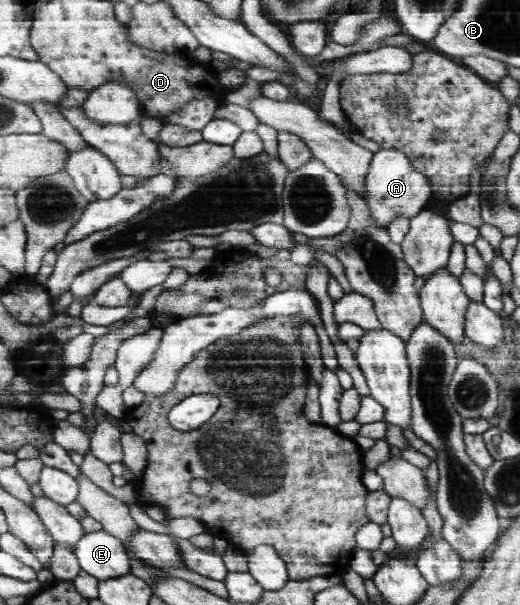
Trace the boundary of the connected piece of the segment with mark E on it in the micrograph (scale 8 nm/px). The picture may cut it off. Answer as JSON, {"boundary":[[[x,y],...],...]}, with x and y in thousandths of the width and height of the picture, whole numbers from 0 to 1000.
{"boundary":[[[206,876],[165,879],[162,891],[150,898],[146,916],[152,919],[154,932],[162,944],[188,954],[194,959],[233,954],[254,947],[254,921],[248,917],[246,902],[223,884]]]}

